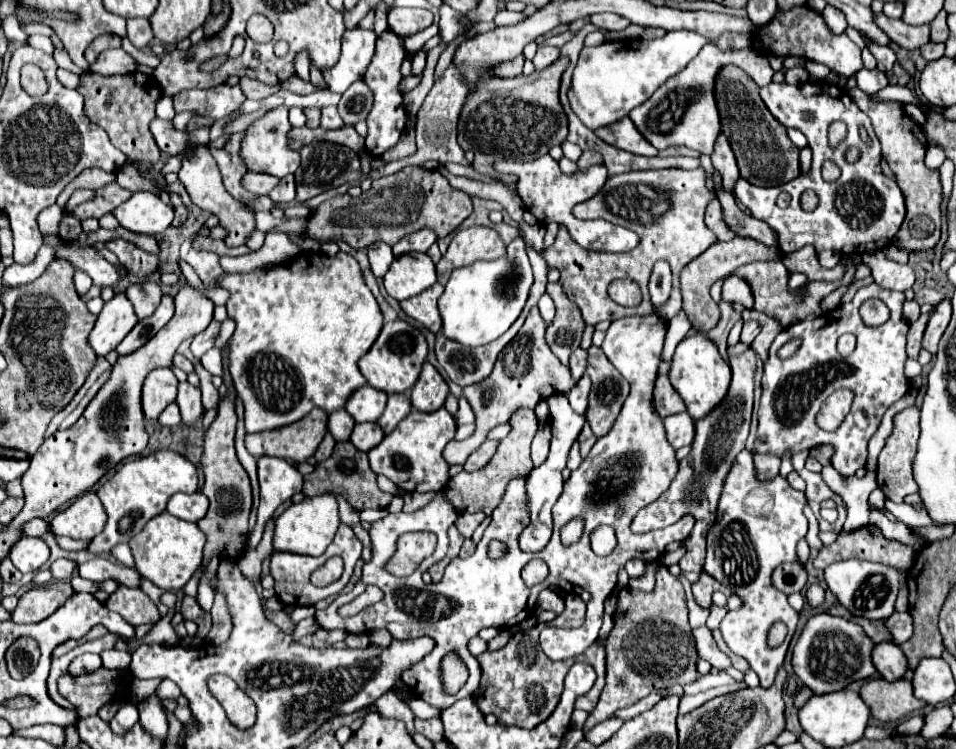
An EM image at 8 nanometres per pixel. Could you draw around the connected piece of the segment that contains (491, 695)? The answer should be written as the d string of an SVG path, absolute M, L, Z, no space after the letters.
M535 625L531 631L519 631L513 635L509 643L493 653L481 653L477 657L481 665L481 683L473 693L473 701L477 703L481 713L497 715L501 725L515 725L523 729L533 729L543 723L557 707L563 693L563 679L569 667L577 661L587 661L597 671L597 699L605 685L605 647L593 645L585 653L567 659L567 661L551 661L539 647L539 631L541 625Z

